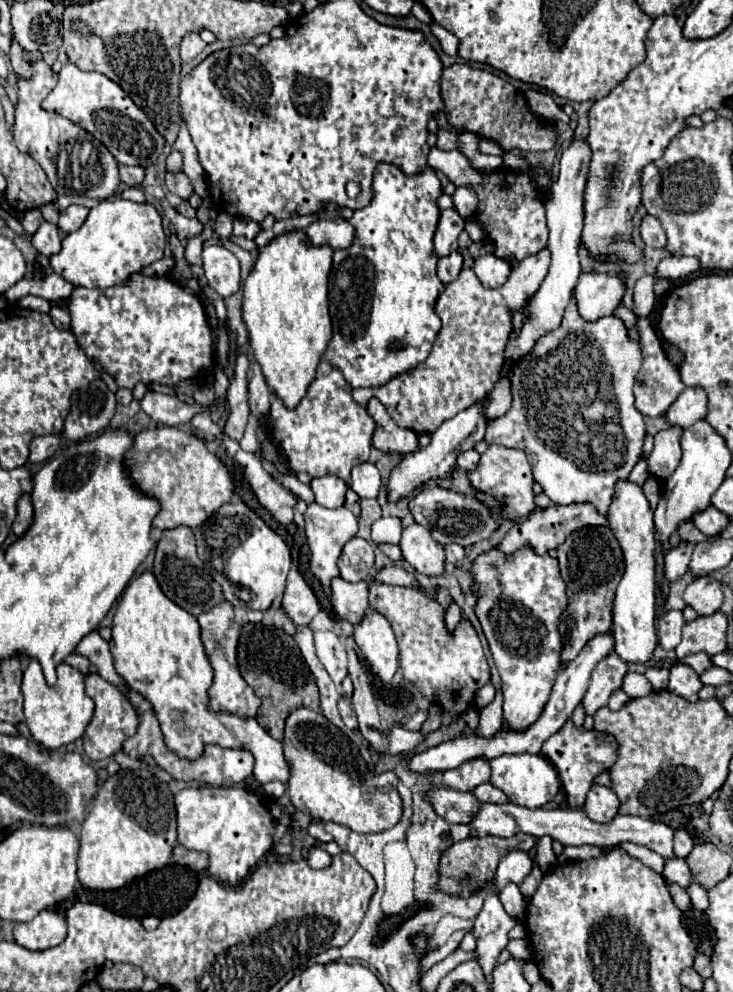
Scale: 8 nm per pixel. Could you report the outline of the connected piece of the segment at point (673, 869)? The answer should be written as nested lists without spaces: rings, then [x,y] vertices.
[[[666,860],[662,876],[668,882],[678,882],[680,886],[690,886],[692,884],[692,872],[684,860]]]

